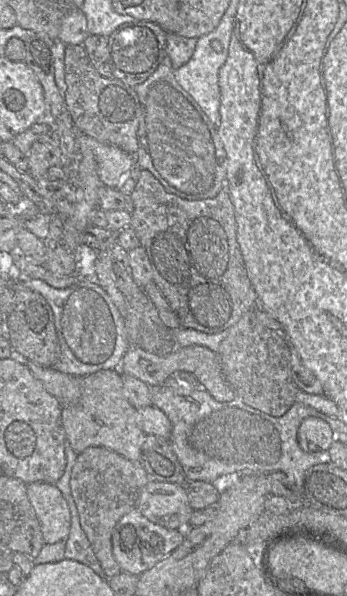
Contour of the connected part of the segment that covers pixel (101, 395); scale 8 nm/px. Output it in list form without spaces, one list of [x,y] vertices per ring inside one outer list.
[[[119,369],[100,370],[82,378],[79,400],[61,409],[66,438],[78,455],[89,447],[104,447],[134,463],[140,463],[141,448],[146,434],[139,426],[137,409],[124,394]]]

